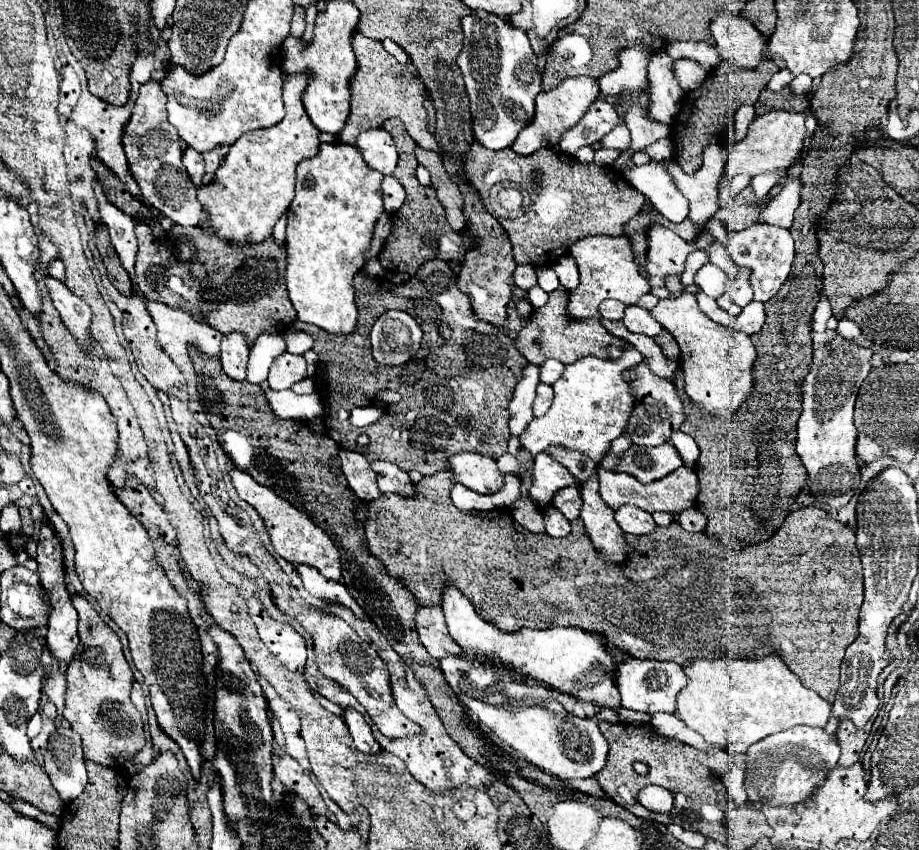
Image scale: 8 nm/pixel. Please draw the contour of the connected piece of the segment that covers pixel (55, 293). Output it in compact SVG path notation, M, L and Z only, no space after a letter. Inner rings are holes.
M48 277L46 287L52 295L54 307L58 309L64 325L70 329L72 335L76 335L76 341L80 343L80 347L88 347L86 343L90 339L90 319L92 319L90 307L80 297L72 295L68 287L58 279Z

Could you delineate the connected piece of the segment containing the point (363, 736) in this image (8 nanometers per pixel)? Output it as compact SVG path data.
M346 709L344 711L344 721L350 729L350 735L354 739L354 745L358 751L362 753L372 753L372 755L380 755L380 745L376 743L376 739L372 737L370 725L364 721L364 717L354 711L354 709Z

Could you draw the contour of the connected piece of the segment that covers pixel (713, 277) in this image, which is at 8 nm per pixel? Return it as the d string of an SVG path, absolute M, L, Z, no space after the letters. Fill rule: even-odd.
M706 263L698 273L696 273L696 285L712 299L718 299L720 295L726 293L728 289L728 279L724 271L712 263Z

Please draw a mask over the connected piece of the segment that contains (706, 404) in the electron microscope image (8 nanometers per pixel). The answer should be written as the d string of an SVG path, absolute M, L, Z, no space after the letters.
M682 293L672 299L660 299L650 311L652 317L666 327L680 345L680 369L684 373L684 393L704 413L728 417L752 395L752 367L756 349L746 333L734 331L708 319L696 303L696 295Z

